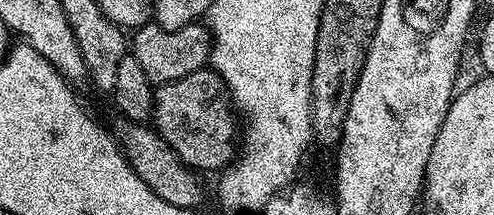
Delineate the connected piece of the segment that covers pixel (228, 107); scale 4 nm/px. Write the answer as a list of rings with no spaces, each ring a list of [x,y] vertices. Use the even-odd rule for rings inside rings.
[[[214,69],[194,71],[177,81],[161,83],[155,87],[155,110],[153,112],[153,126],[167,144],[177,153],[179,160],[196,172],[222,172],[234,160],[237,154],[237,115],[233,110],[231,96],[226,83]]]

